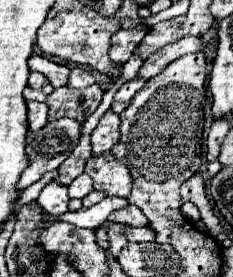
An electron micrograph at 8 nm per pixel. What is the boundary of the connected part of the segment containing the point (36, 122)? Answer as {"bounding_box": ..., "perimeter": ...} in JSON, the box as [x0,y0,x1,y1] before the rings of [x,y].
{"bounding_box":[28,101,48,131],"perimeter":[[[28,101],[28,129],[38,131],[46,125],[48,121],[48,105],[38,103],[38,101]]]}

